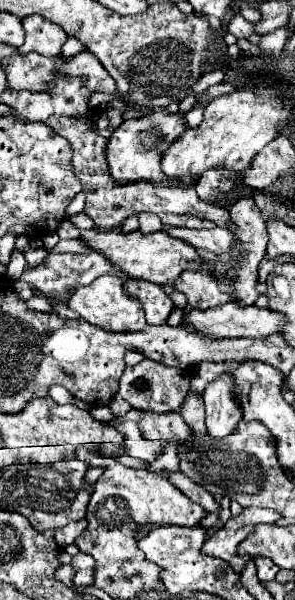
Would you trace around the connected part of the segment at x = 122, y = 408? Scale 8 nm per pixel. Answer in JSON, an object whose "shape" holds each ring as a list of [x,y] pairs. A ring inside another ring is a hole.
{"shape":[[[119,394],[114,395],[113,399],[108,404],[112,413],[116,416],[126,414],[132,407]]]}

